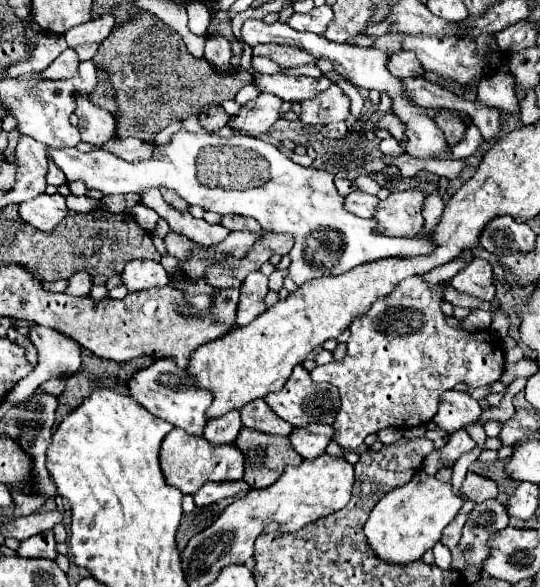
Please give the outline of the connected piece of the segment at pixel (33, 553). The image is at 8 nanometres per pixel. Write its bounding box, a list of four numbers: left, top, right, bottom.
[16,531,56,559]

